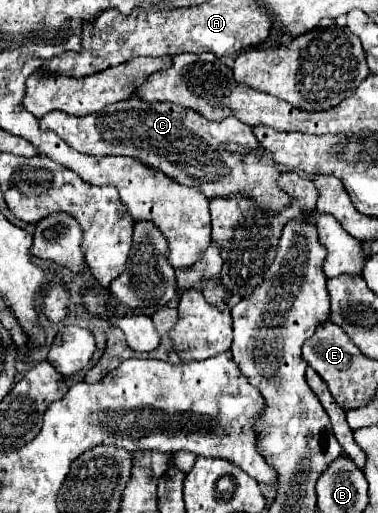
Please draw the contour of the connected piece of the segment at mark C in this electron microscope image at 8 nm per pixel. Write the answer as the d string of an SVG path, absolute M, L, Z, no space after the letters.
M140 97L112 103L88 117L64 115L64 111L50 111L38 119L42 131L54 131L70 147L84 155L130 155L138 157L146 167L166 173L182 185L198 187L208 199L230 197L234 193L252 197L268 211L280 213L292 199L278 189L276 179L280 171L268 155L230 155L224 143L238 143L256 147L256 137L248 125L236 117L220 123L204 119L188 107L176 103L148 103Z

